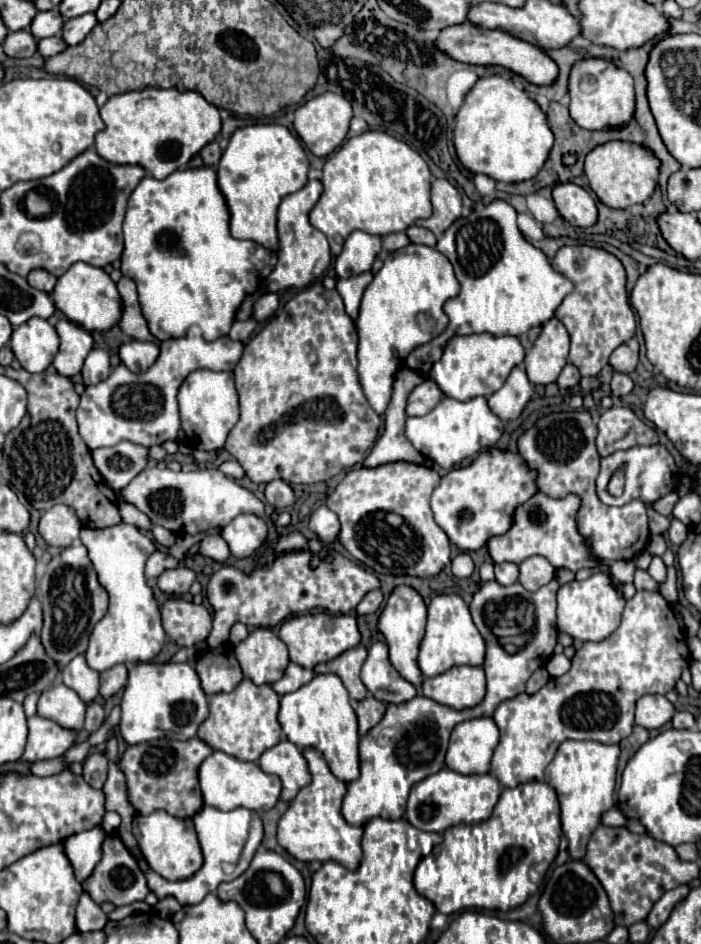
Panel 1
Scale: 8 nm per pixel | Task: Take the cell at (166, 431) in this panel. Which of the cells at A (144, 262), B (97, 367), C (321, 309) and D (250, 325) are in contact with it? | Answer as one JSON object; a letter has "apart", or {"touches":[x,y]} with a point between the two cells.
{"A":{"touches":[200,331]},"B":{"touches":[102,380]},"C":{"touches":[240,358]},"D":{"touches":[236,339]}}

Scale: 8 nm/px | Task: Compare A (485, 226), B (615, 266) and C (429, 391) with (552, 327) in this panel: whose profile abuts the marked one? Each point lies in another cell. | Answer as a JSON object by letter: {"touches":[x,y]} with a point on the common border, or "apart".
{"A":{"touches":[548,320]},"B":{"touches":[568,333]},"C":"apart"}

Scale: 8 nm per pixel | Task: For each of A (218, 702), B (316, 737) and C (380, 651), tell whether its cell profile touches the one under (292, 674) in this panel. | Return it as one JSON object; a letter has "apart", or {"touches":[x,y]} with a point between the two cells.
{"A":{"touches":[275,690]},"B":{"touches":[299,687]},"C":"apart"}

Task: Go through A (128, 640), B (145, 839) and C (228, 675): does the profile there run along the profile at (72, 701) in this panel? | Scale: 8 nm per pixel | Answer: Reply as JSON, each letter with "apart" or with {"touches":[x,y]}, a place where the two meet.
{"A":"apart","B":"apart","C":"apart"}

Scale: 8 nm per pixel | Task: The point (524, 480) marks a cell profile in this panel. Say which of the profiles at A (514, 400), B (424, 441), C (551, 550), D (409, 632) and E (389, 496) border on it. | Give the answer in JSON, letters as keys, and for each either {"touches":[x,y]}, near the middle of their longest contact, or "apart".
{"A":"apart","B":{"touches":[486,450]},"C":{"touches":[511,519]},"D":"apart","E":{"touches":[434,518]}}

